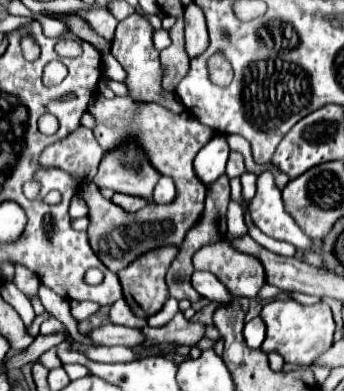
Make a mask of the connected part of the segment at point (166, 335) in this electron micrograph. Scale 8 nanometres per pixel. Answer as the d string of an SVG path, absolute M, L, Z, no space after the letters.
M178 314L170 324L162 326L162 328L146 326L142 332L146 332L146 336L154 336L154 340L150 340L150 344L154 344L154 342L178 342L178 344L190 346L190 344L196 344L204 338L204 328L206 328L206 324L186 320L182 314Z

